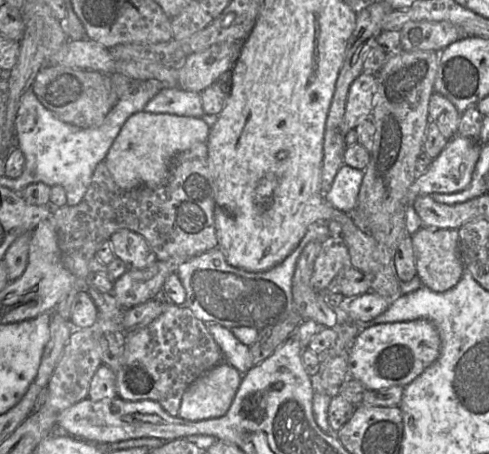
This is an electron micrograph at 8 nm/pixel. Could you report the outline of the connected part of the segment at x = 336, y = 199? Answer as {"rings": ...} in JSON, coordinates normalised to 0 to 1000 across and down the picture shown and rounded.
{"rings":[[[701,361],[691,374],[675,419],[667,425],[673,449],[716,471],[728,456],[742,390],[744,374]]]}

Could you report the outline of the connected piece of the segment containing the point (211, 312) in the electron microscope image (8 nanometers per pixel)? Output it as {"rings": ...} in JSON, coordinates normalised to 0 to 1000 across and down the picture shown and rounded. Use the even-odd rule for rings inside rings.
{"rings":[[[648,487],[630,500],[611,540],[577,579],[540,599],[509,599],[472,586],[448,546],[393,566],[360,597],[380,643],[376,674],[419,714],[440,711],[466,725],[513,720],[532,729],[575,711],[601,685],[597,617],[622,544],[636,531],[661,535],[673,520],[697,522],[697,515],[695,491]]]}

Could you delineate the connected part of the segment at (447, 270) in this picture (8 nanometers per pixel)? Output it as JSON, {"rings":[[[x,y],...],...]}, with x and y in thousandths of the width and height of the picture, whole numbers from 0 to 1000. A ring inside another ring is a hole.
{"rings":[[[861,500],[840,518],[849,559],[851,606],[863,632],[888,643],[910,643],[926,634],[949,604],[951,590],[937,546],[935,504],[879,504]]]}

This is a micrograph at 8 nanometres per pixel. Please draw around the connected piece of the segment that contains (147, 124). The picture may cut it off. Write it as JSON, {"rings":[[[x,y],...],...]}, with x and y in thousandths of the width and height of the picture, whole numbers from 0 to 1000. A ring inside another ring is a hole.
{"rings":[[[280,247],[249,278],[213,357],[237,407],[249,416],[321,414],[342,394],[358,344],[405,313],[421,313],[429,284],[415,264],[399,258]]]}

